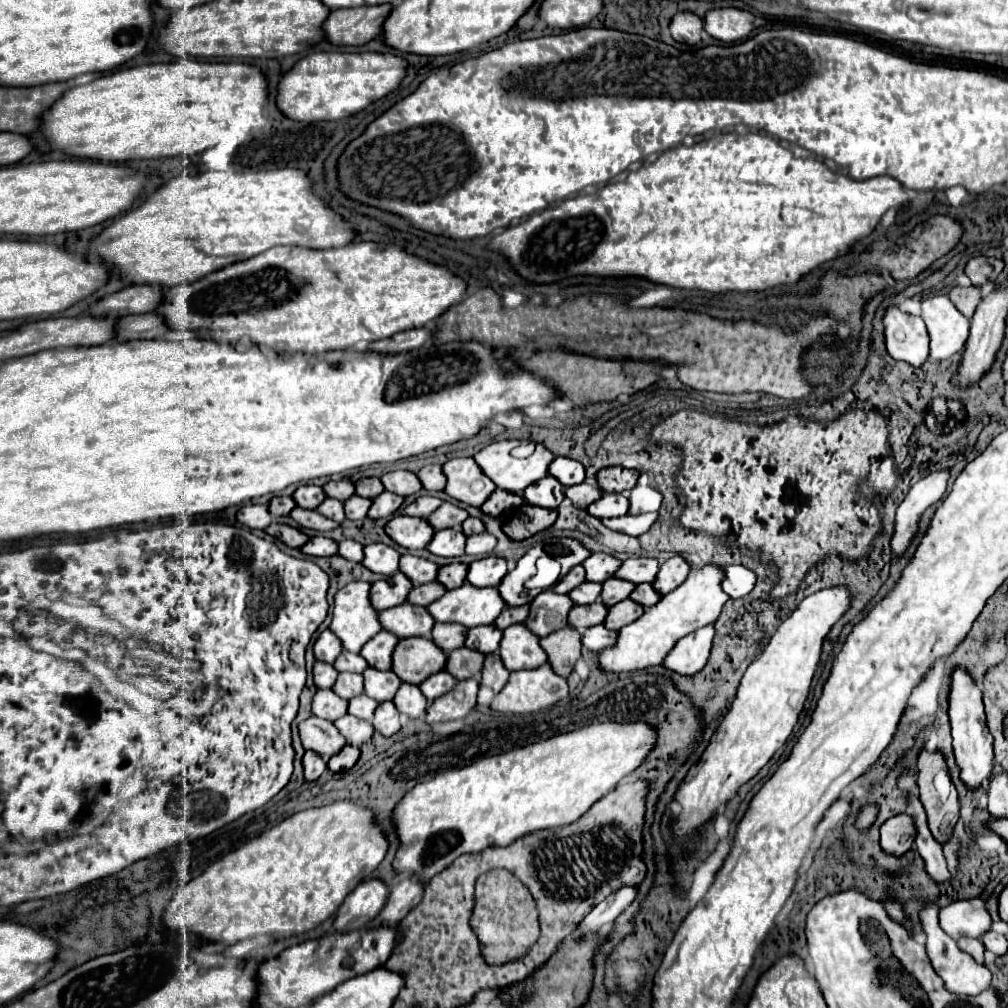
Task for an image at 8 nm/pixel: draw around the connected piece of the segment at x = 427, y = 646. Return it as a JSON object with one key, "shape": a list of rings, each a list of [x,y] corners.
{"shape":[[[426,637],[400,639],[392,655],[392,671],[406,683],[420,685],[430,675],[444,671],[448,655]]]}

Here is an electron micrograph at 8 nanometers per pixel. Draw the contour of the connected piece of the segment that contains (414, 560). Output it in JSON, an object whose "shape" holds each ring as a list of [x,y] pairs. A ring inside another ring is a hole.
{"shape":[[[402,555],[400,557],[400,571],[414,585],[424,585],[424,583],[430,583],[430,581],[436,581],[438,569],[440,567],[436,563],[422,559],[422,557],[416,557],[416,555]]]}

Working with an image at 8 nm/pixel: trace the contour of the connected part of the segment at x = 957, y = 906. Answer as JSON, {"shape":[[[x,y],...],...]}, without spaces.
{"shape":[[[980,899],[954,901],[940,909],[940,927],[952,937],[980,939],[992,925],[992,917]]]}

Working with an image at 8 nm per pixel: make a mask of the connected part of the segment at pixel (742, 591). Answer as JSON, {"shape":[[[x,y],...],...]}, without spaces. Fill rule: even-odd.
{"shape":[[[728,565],[728,567],[724,567],[724,571],[726,571],[726,579],[722,581],[722,589],[732,599],[740,599],[754,589],[754,585],[756,585],[754,571],[746,569],[742,565]]]}

